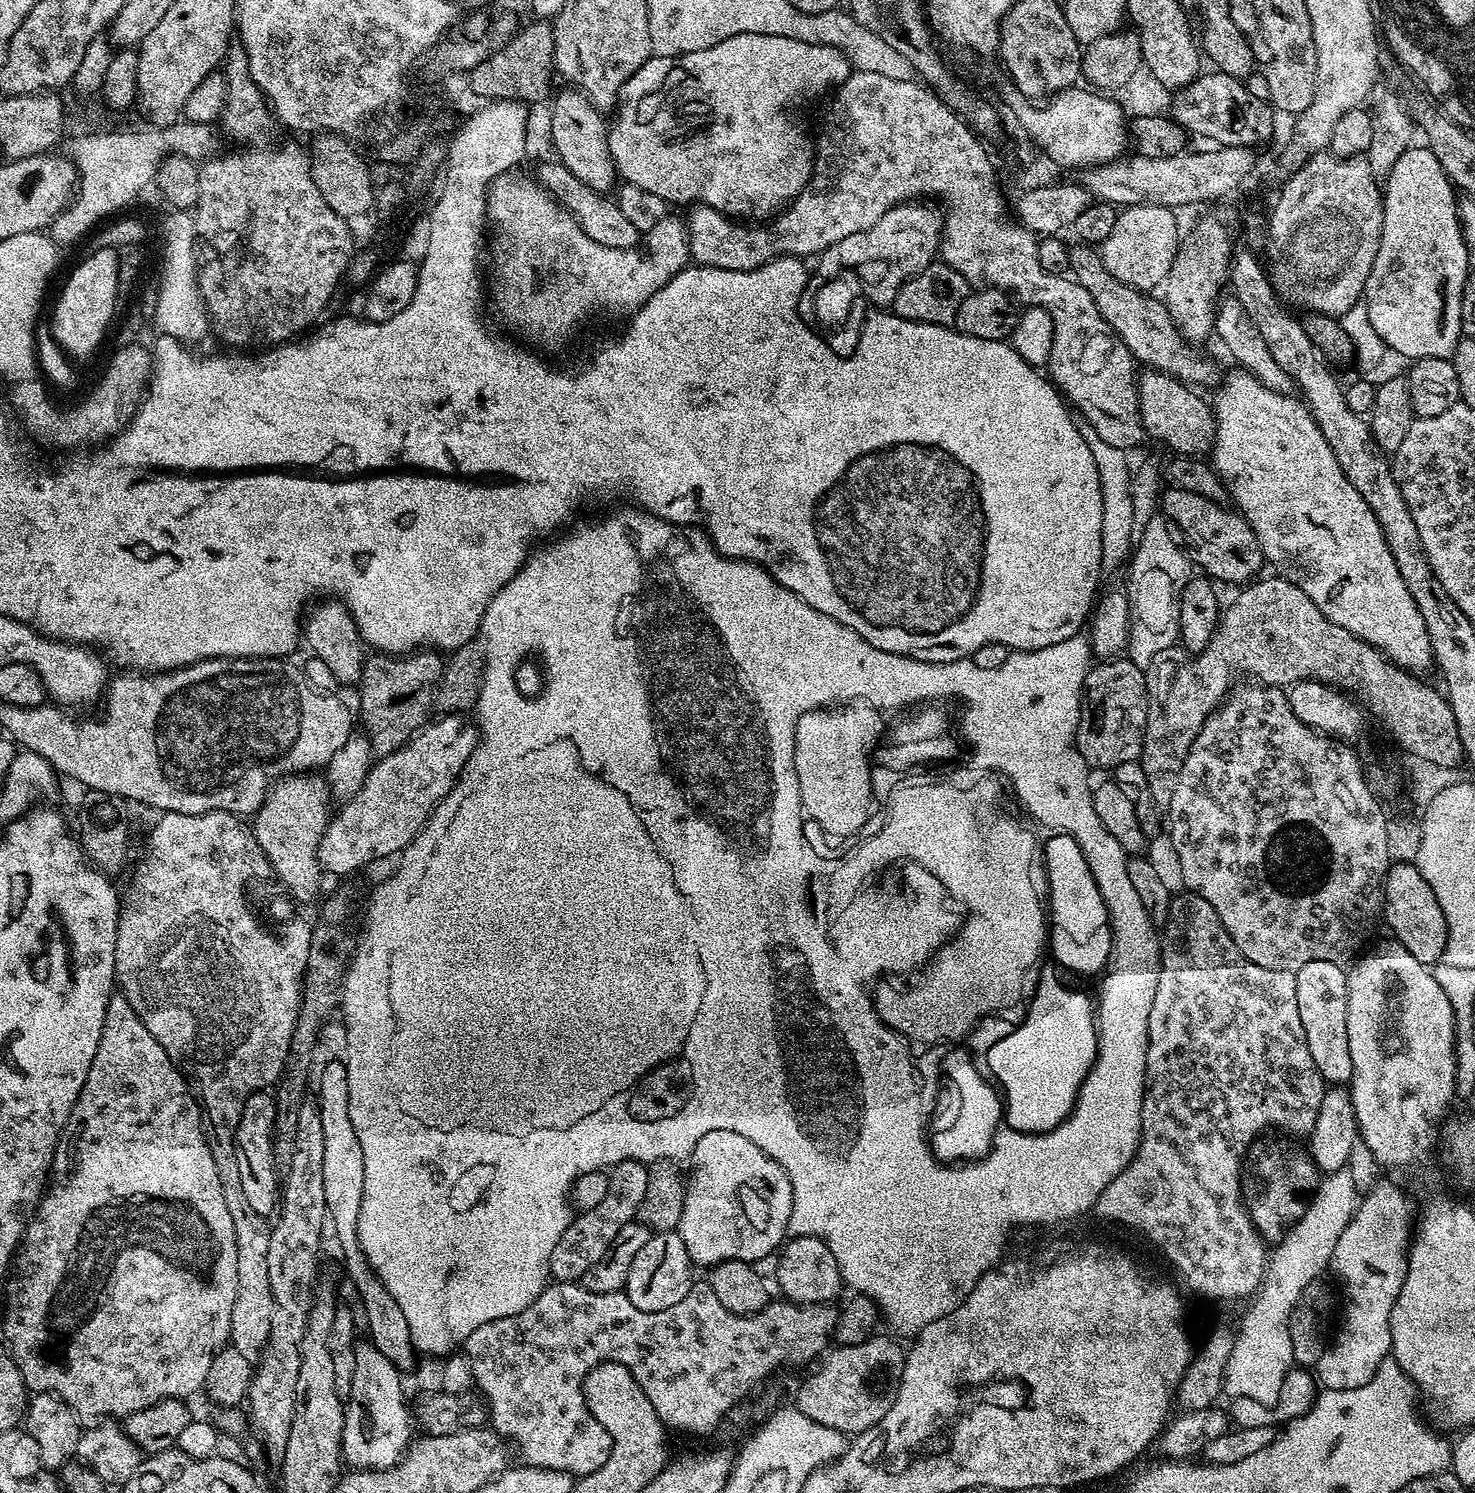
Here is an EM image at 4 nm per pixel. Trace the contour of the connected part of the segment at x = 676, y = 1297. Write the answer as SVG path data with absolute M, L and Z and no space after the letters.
M679 1231L657 1232L649 1235L646 1246L642 1246L642 1251L634 1258L624 1292L630 1298L630 1302L638 1306L638 1310L670 1310L670 1306L682 1302L682 1298L686 1298L686 1294L691 1290L694 1283L692 1271L694 1265L686 1254L686 1246Z

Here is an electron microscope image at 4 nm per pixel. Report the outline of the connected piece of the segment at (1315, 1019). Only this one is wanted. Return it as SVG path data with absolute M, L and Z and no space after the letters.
M1306 962L1306 966L1297 968L1298 1014L1302 1017L1302 1030L1306 1030L1306 1046L1310 1046L1310 1058L1318 1066L1318 1074L1332 1086L1344 1086L1352 1079L1350 1062L1350 1042L1346 1042L1346 1006L1348 1005L1348 973L1334 962Z

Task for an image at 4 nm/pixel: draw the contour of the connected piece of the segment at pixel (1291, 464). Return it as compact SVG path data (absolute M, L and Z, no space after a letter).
M1243 370L1235 371L1226 373L1224 381L1222 381L1222 376L1219 383L1215 385L1215 388L1217 387L1216 397L1211 397L1210 400L1212 417L1216 426L1210 463L1216 469L1216 473L1220 475L1220 480L1224 483L1225 488L1228 489L1231 503L1235 505L1241 516L1248 519L1248 524L1258 538L1265 561L1269 565L1273 564L1276 567L1273 569L1284 579L1289 580L1294 586L1298 586L1302 590L1302 594L1306 594L1306 598L1310 598L1310 602L1314 602L1314 606L1318 606L1318 610L1322 610L1322 614L1326 614L1326 618L1330 622L1350 630L1350 634L1354 634L1360 640L1365 640L1367 644L1372 644L1399 668L1406 668L1413 674L1423 673L1423 668L1431 669L1434 657L1430 646L1430 634L1426 630L1426 622L1422 622L1422 614L1418 614L1418 606L1414 602L1414 598L1410 598L1410 590L1406 590L1406 582L1402 582L1402 574L1398 574L1398 566L1394 563L1394 554L1390 554L1390 546L1386 546L1382 526L1378 526L1378 518L1374 518L1374 510L1370 510L1366 498L1362 498L1362 494L1358 494L1358 490L1354 490L1354 486L1350 486L1342 466L1338 466L1338 458L1334 458L1334 450L1330 450L1326 438L1322 438L1322 430L1318 430L1311 412L1308 411L1307 404L1301 402L1295 395L1268 389L1262 381L1257 380L1253 373Z

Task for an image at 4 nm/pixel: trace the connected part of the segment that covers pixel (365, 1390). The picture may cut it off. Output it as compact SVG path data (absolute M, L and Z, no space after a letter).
M359 1341L355 1354L351 1393L346 1399L341 1455L345 1463L356 1470L386 1469L401 1459L413 1439L414 1418L404 1398L403 1377L371 1341Z

